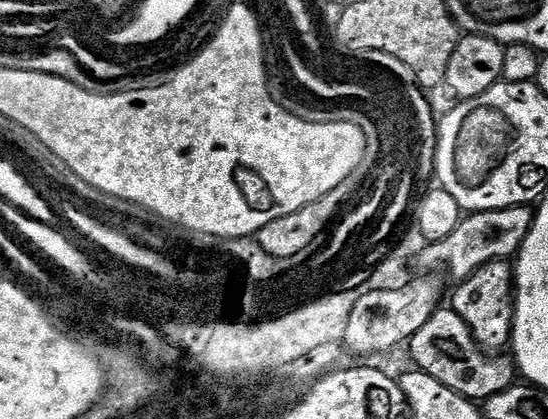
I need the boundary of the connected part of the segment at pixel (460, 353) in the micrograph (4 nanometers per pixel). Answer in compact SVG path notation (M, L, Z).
M452 309L437 310L429 318L427 325L423 325L419 333L410 337L407 350L416 370L435 377L435 381L439 381L447 389L474 401L484 401L495 397L495 393L503 393L508 387L514 386L519 375L512 358L487 357L486 352L477 346L473 334L459 317L459 313Z

